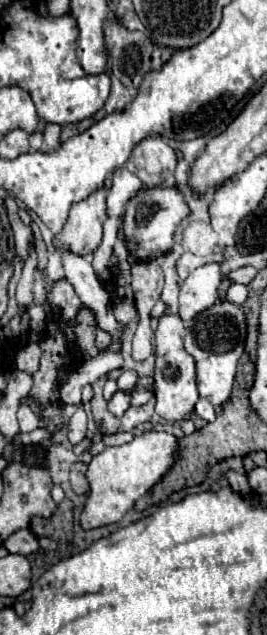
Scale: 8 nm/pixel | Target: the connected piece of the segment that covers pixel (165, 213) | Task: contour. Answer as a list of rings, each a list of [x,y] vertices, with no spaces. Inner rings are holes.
[[[144,186],[136,196],[128,200],[124,208],[124,220],[120,224],[120,232],[124,234],[128,254],[142,262],[166,256],[168,252],[172,252],[176,230],[186,216],[190,216],[190,208],[178,186],[158,186],[158,188]]]

